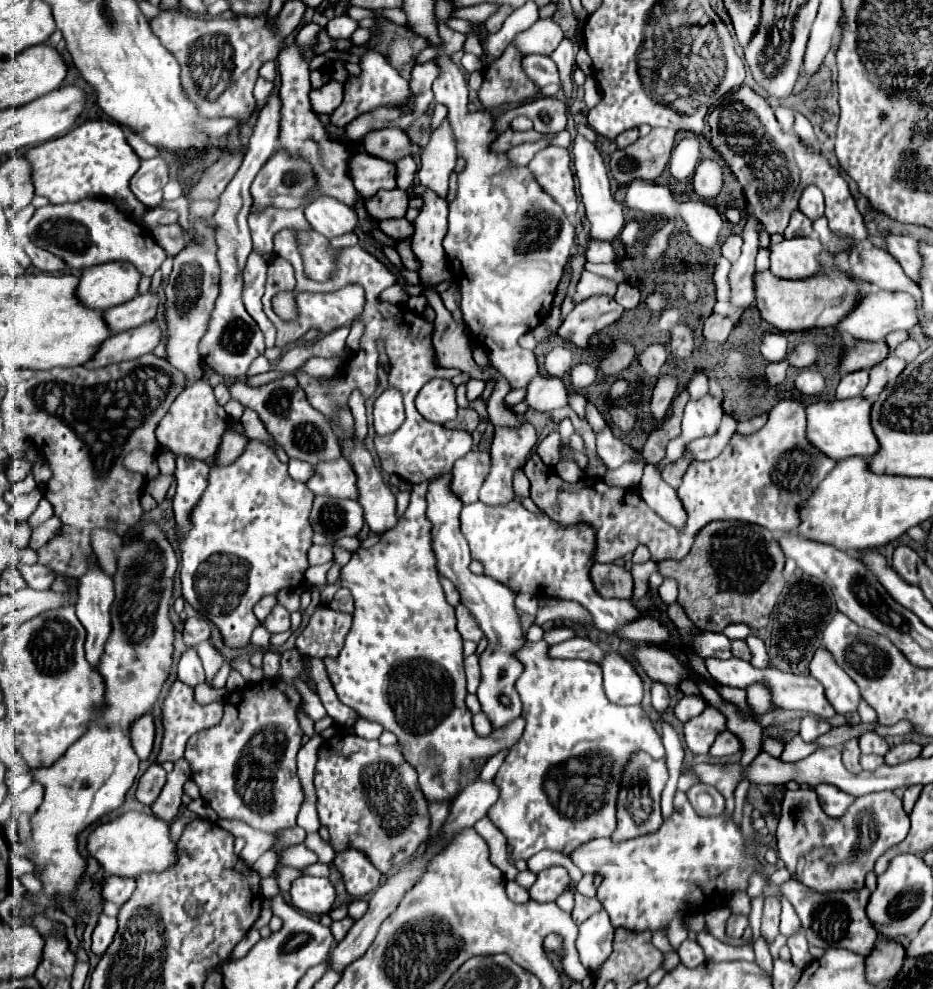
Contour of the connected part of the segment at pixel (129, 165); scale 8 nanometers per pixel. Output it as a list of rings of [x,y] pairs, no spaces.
[[[86,121],[84,125],[72,129],[68,135],[28,149],[24,159],[32,169],[36,195],[46,197],[50,203],[70,203],[84,197],[102,197],[114,201],[126,215],[136,213],[136,221],[142,221],[148,211],[148,207],[142,205],[128,187],[132,175],[140,167],[140,157],[126,143],[122,127],[114,121]]]

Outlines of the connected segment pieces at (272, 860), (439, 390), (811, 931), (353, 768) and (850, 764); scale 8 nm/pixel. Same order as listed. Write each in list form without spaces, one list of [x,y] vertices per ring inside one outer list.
[[[267,851],[256,861],[252,868],[259,873],[261,878],[266,878],[272,875],[272,873],[278,867],[277,855],[272,851]]]
[[[434,379],[422,387],[416,397],[416,409],[420,415],[432,423],[444,425],[456,417],[456,387],[446,379]]]
[[[786,881],[780,885],[780,895],[786,897],[800,921],[802,921],[802,931],[808,937],[810,945],[822,947],[822,949],[830,949],[830,947],[842,947],[860,955],[868,955],[874,947],[874,943],[878,941],[878,931],[874,927],[874,923],[868,919],[866,915],[866,905],[870,899],[870,891],[866,887],[858,889],[858,891],[850,891],[850,893],[810,893],[808,889],[802,889],[798,885],[798,881]]]
[[[334,735],[320,745],[316,777],[318,793],[318,817],[320,825],[330,831],[330,845],[336,853],[346,849],[362,851],[380,873],[390,873],[392,867],[412,859],[418,853],[420,845],[430,837],[430,811],[428,801],[418,785],[418,775],[414,767],[402,757],[400,745],[382,747],[378,741],[366,741],[358,735]]]
[[[856,739],[848,741],[848,743],[846,743],[846,749],[844,749],[844,753],[842,753],[842,759],[844,759],[846,769],[850,769],[852,773],[860,773],[860,771],[863,770],[862,767],[860,767],[860,763],[858,763],[858,755],[860,755],[858,741],[856,741]]]

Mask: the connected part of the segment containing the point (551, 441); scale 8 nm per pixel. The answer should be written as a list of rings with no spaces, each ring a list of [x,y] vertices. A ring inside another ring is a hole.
[[[554,431],[550,433],[548,437],[544,437],[536,449],[542,457],[542,461],[548,465],[548,467],[554,467],[558,463],[558,453],[560,453],[560,435]]]

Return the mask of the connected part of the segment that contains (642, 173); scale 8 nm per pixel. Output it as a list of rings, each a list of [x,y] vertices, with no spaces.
[[[652,129],[646,137],[626,149],[610,153],[610,173],[618,187],[626,187],[634,179],[656,181],[670,161],[674,149],[672,129]]]

